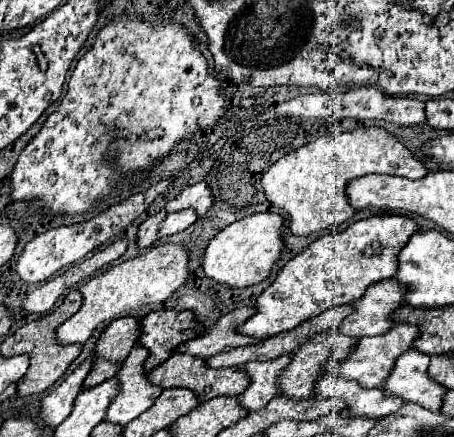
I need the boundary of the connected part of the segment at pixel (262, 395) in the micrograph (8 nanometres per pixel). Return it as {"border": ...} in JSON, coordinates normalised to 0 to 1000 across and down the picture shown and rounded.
{"border":[[[612,815],[604,824],[586,824],[586,828],[537,828],[533,838],[520,838],[524,847],[542,851],[542,860],[551,865],[551,883],[546,892],[537,892],[533,902],[520,906],[524,924],[555,943],[555,938],[573,938],[581,934],[604,906],[612,906],[612,883],[608,883],[608,860],[617,856],[617,847],[639,828],[639,815]]]}

